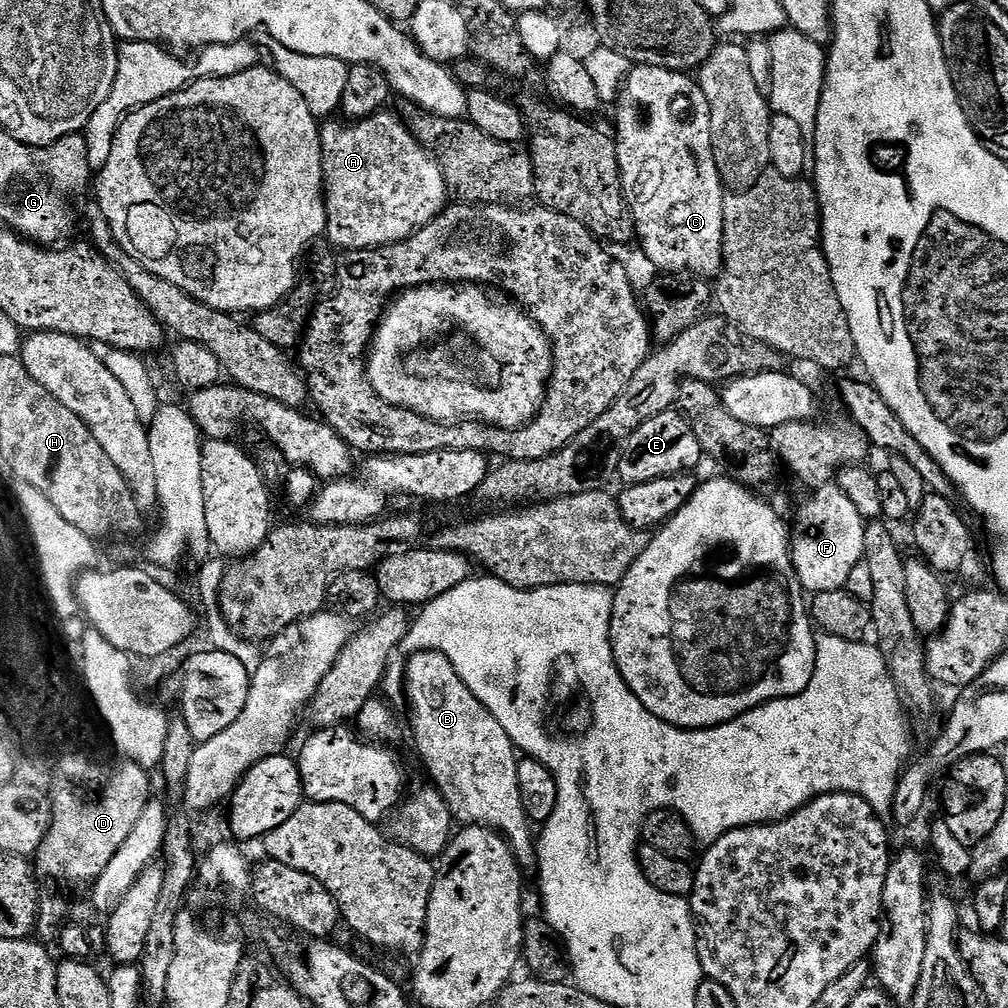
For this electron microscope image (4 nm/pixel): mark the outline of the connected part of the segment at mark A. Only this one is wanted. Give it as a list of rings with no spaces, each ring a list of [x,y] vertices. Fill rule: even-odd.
[[[388,111],[375,112],[363,120],[344,122],[348,124],[328,122],[320,129],[324,205],[328,219],[326,240],[333,249],[367,252],[384,248],[387,244],[396,244],[414,235],[419,228],[426,227],[449,203],[450,193],[436,157],[418,143],[408,125],[395,111]]]

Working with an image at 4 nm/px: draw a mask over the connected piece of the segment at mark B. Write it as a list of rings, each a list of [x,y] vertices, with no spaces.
[[[417,652],[411,657],[408,673],[404,680],[408,683],[408,700],[412,703],[412,732],[416,735],[416,748],[432,775],[431,783],[442,793],[453,817],[461,825],[490,828],[507,840],[512,853],[521,865],[535,865],[538,860],[538,848],[534,843],[534,832],[530,827],[527,810],[524,808],[519,786],[518,749],[510,734],[502,730],[498,718],[474,698],[474,694],[462,682],[458,670],[441,652]]]

